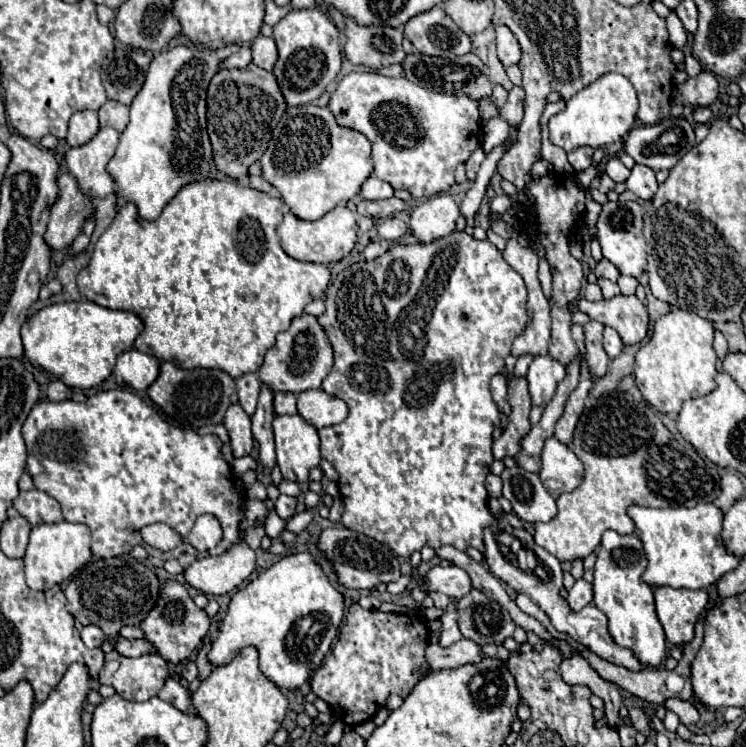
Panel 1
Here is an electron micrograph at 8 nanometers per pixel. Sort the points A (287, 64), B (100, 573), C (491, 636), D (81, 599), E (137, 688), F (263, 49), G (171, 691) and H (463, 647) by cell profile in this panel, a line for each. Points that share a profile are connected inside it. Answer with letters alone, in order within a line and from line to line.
A
B D
C
E
F
G
H

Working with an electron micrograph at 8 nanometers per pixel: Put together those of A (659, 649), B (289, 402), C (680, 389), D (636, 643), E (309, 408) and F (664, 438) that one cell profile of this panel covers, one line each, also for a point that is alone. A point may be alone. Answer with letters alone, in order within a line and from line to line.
A D
B
C
E
F

